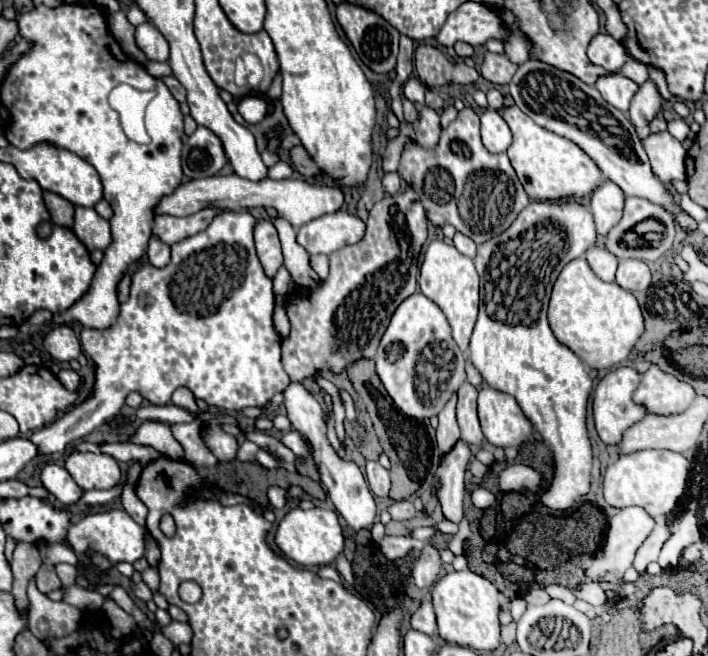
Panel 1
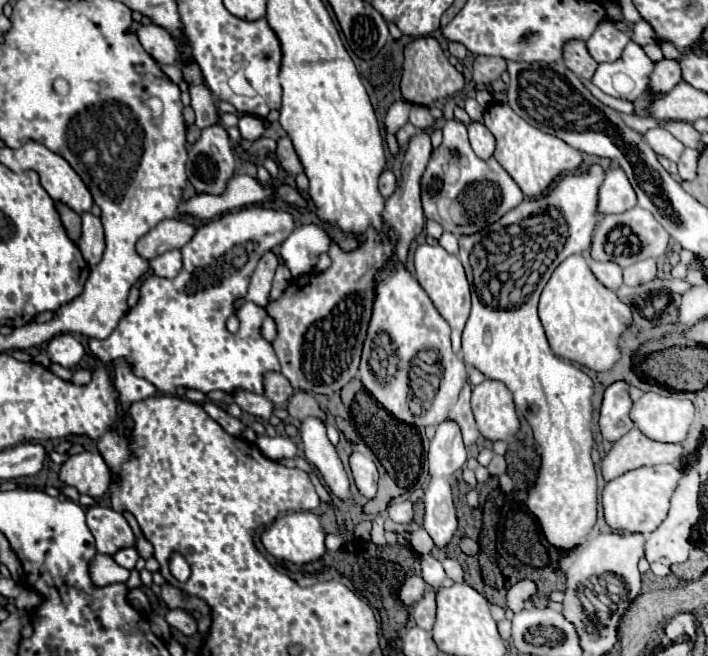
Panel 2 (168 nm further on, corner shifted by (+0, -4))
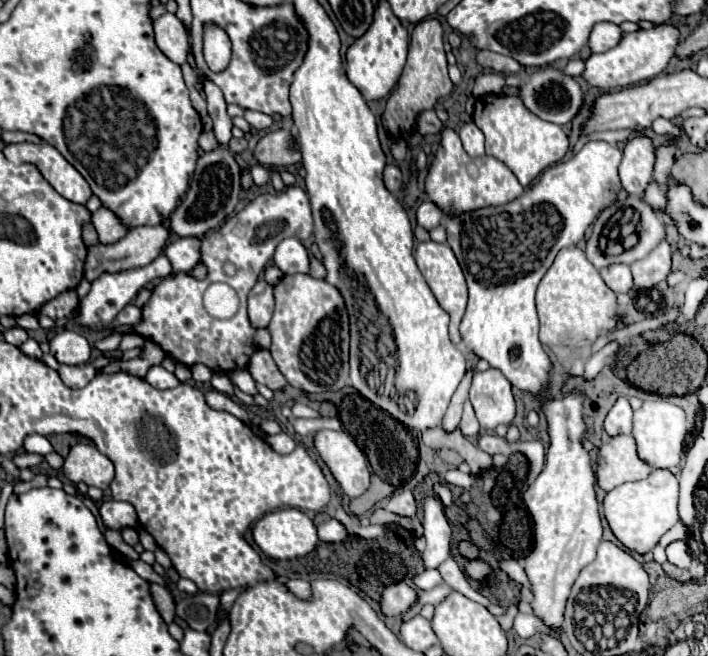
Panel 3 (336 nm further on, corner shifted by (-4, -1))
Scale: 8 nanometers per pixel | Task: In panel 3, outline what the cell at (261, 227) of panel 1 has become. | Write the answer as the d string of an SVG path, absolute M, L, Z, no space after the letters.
M258 281L248 295L248 315L254 327L266 327L274 311L274 287L266 281Z

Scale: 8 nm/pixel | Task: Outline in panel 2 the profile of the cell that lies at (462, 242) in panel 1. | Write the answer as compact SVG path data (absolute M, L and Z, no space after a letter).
M444 232L444 234L438 238L438 244L440 244L444 250L448 250L450 254L458 254L458 238L456 238L454 234Z

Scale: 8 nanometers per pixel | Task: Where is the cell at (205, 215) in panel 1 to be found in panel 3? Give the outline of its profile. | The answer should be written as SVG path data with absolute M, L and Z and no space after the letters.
M156 225L156 227L136 227L136 229L128 231L126 237L122 237L114 245L98 243L94 247L88 247L88 257L86 257L86 265L84 265L84 277L88 281L94 281L104 271L122 271L122 269L148 265L162 253L162 247L168 243L168 239L170 239L170 231L164 225Z

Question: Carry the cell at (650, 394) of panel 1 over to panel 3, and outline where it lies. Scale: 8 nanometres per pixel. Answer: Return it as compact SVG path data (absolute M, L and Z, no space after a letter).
M666 399L658 401L644 401L644 405L634 411L634 439L638 443L638 455L640 459L652 463L654 469L674 469L680 465L684 455L684 439L688 433L688 421L686 411Z

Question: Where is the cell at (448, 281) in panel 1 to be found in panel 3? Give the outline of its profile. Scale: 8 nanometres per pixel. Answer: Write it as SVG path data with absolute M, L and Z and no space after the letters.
M428 241L428 243L420 243L416 247L416 263L420 273L424 275L428 287L432 289L436 301L440 303L440 307L450 315L450 339L452 343L460 343L460 333L458 333L458 325L462 321L462 315L466 313L466 303L468 303L468 287L466 287L466 279L462 273L462 267L454 255L454 251L450 251L450 245L446 243L436 243L436 241Z

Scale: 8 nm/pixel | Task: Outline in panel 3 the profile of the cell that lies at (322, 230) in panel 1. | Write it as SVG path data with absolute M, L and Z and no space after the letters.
M288 237L274 251L274 263L282 273L308 273L310 269L310 251L300 243L300 239Z

